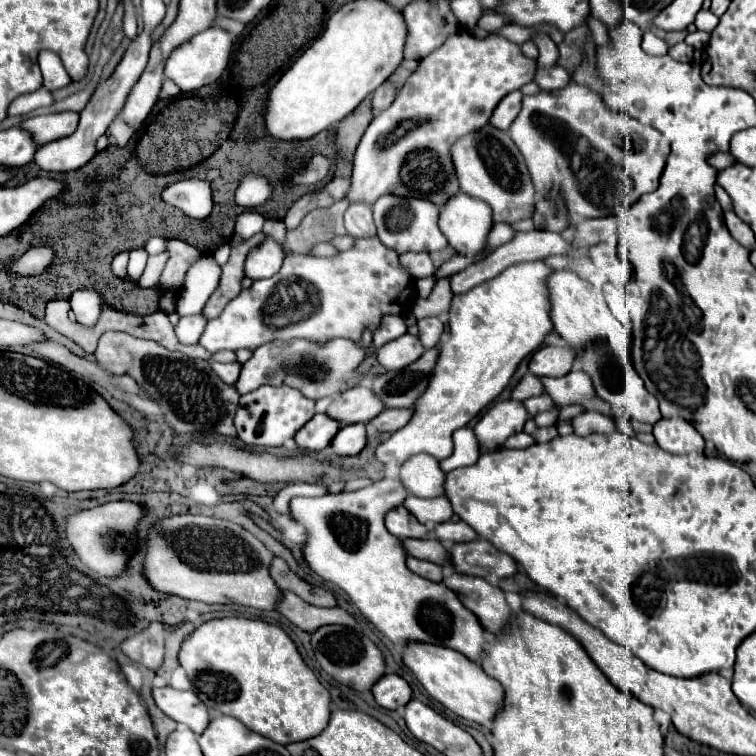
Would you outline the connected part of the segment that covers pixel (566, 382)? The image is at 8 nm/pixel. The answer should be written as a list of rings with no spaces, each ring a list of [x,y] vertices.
[[[570,371],[564,377],[540,377],[540,381],[546,393],[554,399],[554,403],[560,403],[560,407],[578,403],[588,411],[612,415],[612,407],[596,395],[592,381],[584,375],[584,371]]]

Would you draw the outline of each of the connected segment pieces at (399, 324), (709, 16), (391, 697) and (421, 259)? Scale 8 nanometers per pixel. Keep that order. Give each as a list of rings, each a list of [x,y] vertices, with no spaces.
[[[388,315],[388,319],[384,319],[384,323],[380,325],[380,329],[374,331],[374,347],[382,347],[384,343],[388,343],[392,339],[398,339],[404,333],[406,333],[404,319]]]
[[[702,9],[702,11],[696,13],[694,25],[696,25],[696,29],[700,29],[700,31],[712,31],[712,29],[716,27],[716,21],[718,21],[718,17],[716,17],[712,11]]]
[[[384,675],[372,687],[374,699],[384,709],[398,709],[410,701],[412,689],[400,675]]]
[[[402,253],[400,255],[400,263],[404,265],[404,269],[410,271],[412,277],[428,277],[436,273],[436,267],[432,265],[428,253]]]

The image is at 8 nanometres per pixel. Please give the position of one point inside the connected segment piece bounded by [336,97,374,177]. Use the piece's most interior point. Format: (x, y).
(350, 130)

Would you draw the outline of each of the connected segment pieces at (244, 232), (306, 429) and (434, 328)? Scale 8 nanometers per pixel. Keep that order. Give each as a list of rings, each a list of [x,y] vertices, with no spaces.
[[[246,211],[236,219],[236,233],[242,235],[244,239],[250,239],[250,237],[262,231],[265,220],[260,213]]]
[[[314,415],[296,435],[294,441],[300,449],[304,451],[322,451],[324,447],[330,445],[332,437],[336,435],[336,431],[340,429],[340,425],[332,419],[328,419],[326,415]]]
[[[426,317],[418,321],[418,329],[420,329],[420,341],[426,349],[432,349],[438,345],[440,335],[444,331],[444,323],[438,317]]]

